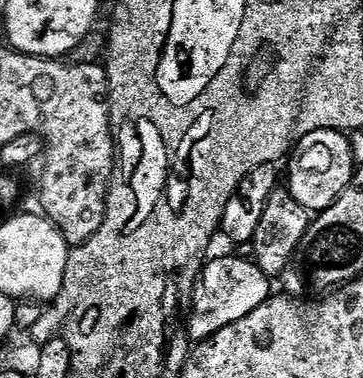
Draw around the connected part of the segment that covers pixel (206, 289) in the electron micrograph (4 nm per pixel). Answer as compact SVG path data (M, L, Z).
M249 257L212 258L200 271L188 310L188 334L195 343L205 342L216 332L236 324L236 320L244 320L244 316L260 308L260 304L264 304L272 294L271 279Z

